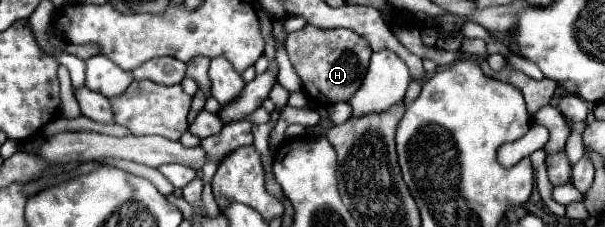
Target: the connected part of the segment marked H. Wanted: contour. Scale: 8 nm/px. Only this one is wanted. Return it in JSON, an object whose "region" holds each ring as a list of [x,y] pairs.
{"region":[[[306,25],[286,37],[286,53],[304,83],[304,93],[316,105],[332,105],[356,93],[368,71],[372,49],[350,29],[318,29]]]}

